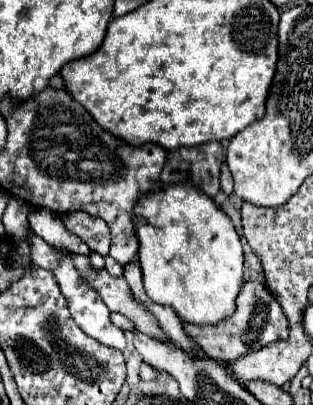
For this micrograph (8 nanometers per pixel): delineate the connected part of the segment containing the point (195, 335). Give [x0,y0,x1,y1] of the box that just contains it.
[182,281,288,363]

